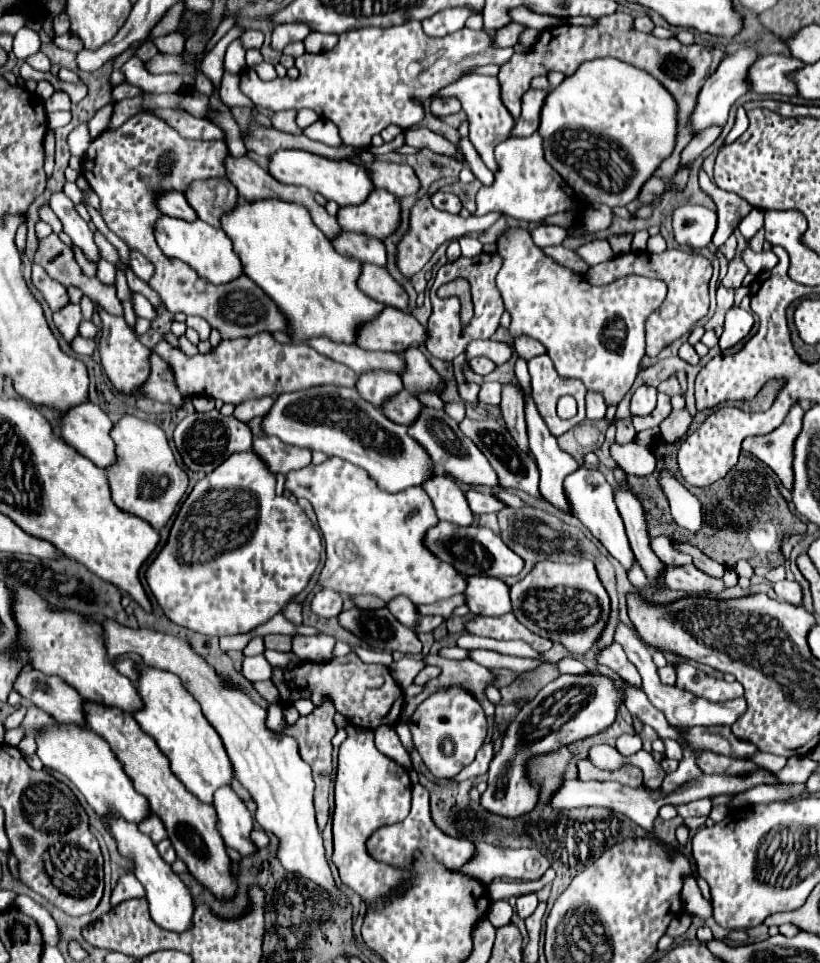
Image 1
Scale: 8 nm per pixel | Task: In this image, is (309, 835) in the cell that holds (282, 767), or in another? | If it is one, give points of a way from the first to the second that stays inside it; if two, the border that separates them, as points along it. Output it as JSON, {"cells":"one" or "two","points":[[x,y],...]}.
{"cells":"one","points":[[300,801]]}

